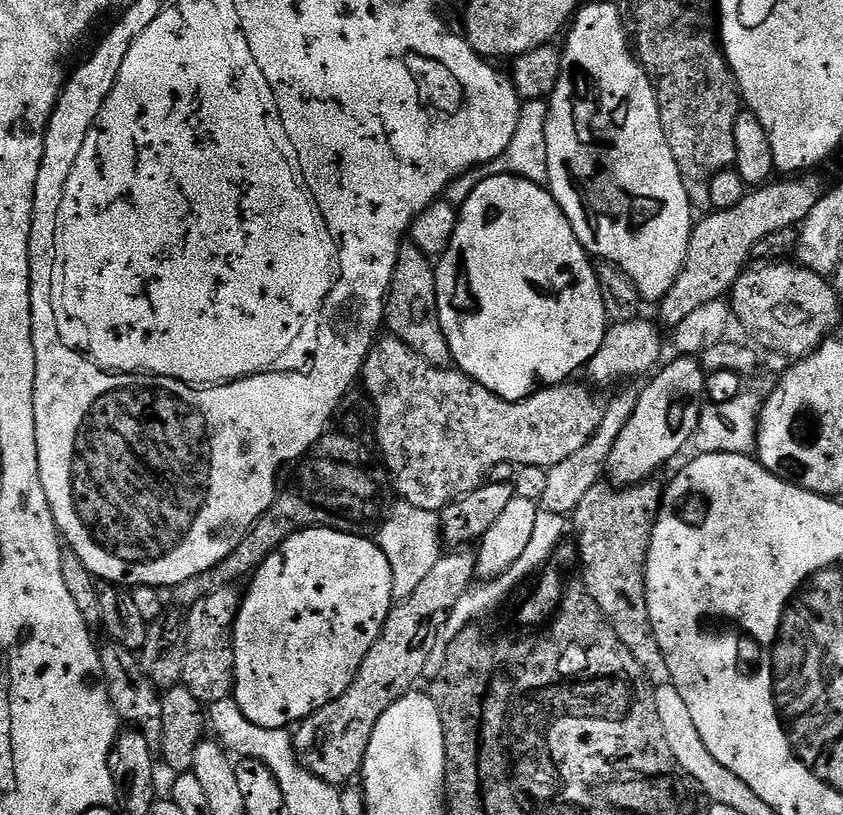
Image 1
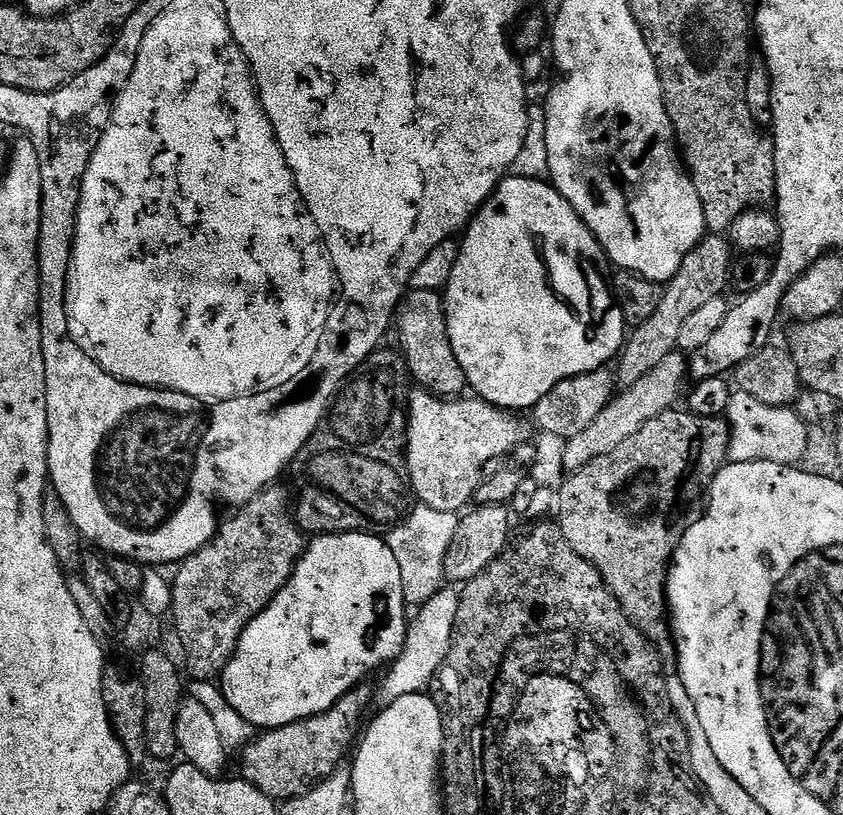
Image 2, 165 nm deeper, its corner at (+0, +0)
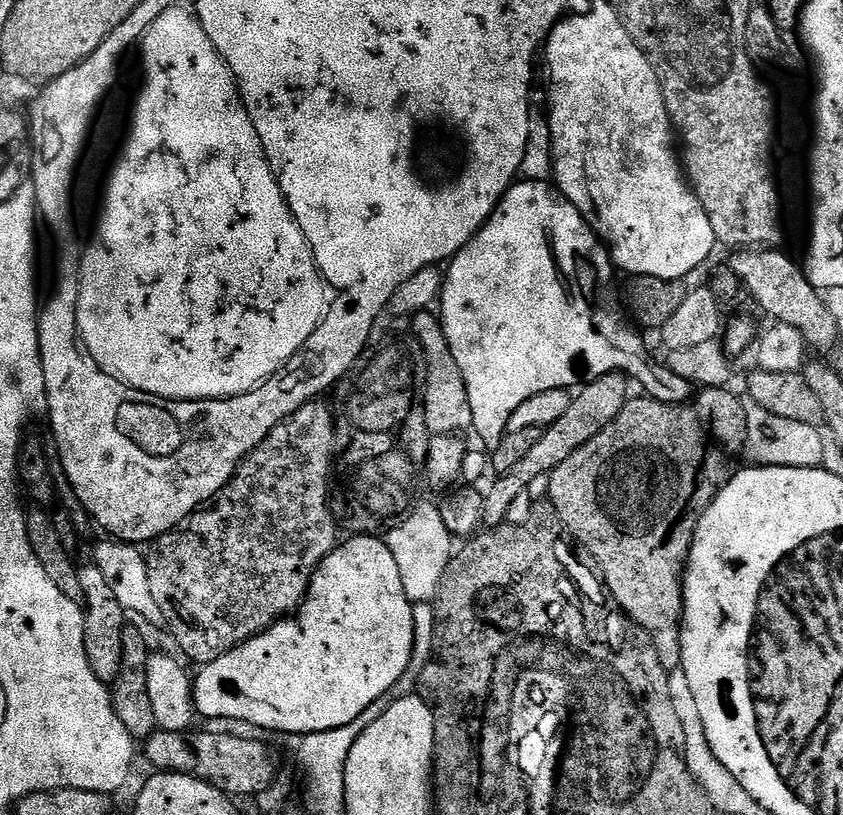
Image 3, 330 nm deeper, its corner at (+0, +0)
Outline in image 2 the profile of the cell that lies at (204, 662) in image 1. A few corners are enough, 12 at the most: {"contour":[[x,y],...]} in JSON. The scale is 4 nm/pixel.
{"contour":[[288,492],[241,504],[180,561],[170,615],[212,680],[286,586],[306,536]]}

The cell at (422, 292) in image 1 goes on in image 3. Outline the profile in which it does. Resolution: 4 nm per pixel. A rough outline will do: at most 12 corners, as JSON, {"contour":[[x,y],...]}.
{"contour":[[439,315],[411,317],[424,351],[424,423],[439,436],[472,428],[470,394]]}

